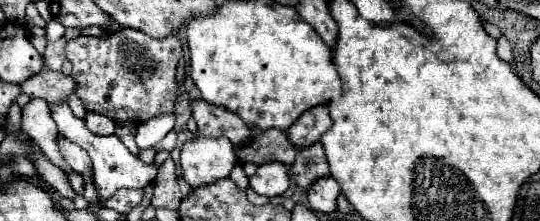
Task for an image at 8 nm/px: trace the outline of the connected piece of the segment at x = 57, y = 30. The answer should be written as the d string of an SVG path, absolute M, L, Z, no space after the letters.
M49 21L47 23L47 27L45 27L45 33L47 33L47 39L49 41L57 41L59 37L63 37L63 33L65 33L65 27L59 23L59 21Z

